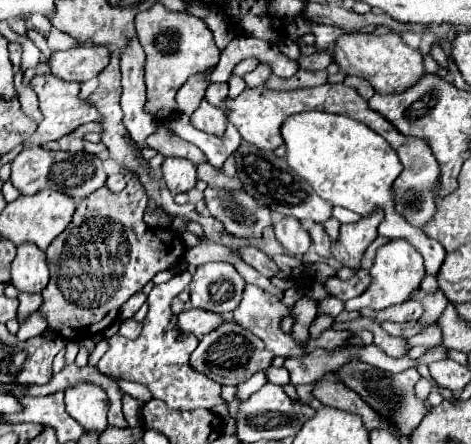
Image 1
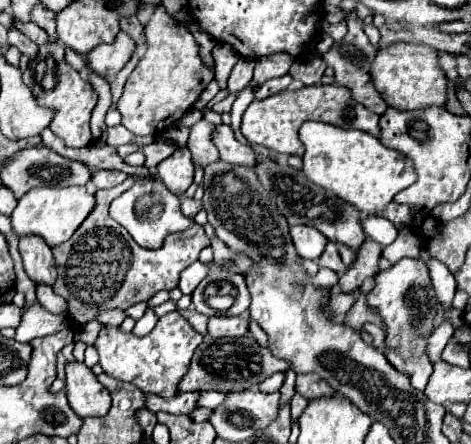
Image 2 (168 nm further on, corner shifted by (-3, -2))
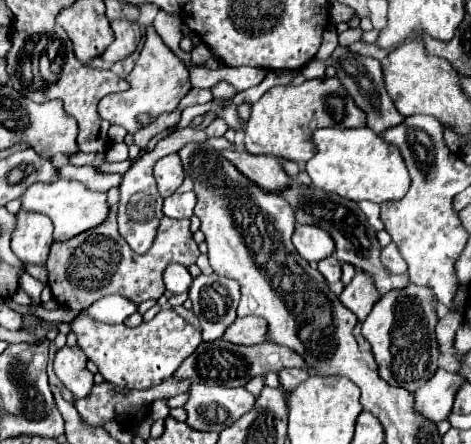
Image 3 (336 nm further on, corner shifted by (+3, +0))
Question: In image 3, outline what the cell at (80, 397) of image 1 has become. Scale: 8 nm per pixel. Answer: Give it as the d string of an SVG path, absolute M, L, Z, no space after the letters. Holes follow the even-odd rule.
M64 346L56 352L54 358L54 372L60 378L60 382L74 394L74 398L84 398L92 386L94 386L94 376L86 368L86 354L78 346Z

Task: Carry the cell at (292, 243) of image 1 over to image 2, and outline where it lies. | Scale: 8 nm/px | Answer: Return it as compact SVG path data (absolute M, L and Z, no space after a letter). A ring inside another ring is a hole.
M292 226L290 236L300 258L314 260L324 252L328 244L328 240L324 240L324 234L316 232L316 228L312 226Z

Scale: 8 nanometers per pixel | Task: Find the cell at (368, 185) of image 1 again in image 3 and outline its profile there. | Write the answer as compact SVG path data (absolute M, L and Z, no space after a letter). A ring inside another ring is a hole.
M320 128L312 134L318 154L306 162L306 172L316 188L350 198L354 202L390 202L404 198L410 178L400 150L394 144L382 140L370 128Z

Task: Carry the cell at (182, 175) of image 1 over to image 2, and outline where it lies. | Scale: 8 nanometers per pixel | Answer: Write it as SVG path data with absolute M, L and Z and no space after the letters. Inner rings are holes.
M180 148L170 158L162 160L158 164L158 170L160 170L158 176L162 178L166 188L176 196L182 196L194 182L194 164L188 148Z

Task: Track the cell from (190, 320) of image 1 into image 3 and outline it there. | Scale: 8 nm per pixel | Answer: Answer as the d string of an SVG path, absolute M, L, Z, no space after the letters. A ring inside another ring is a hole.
M260 316L236 318L234 326L230 326L230 330L226 330L222 338L232 344L242 344L242 346L262 344L268 340L268 322Z

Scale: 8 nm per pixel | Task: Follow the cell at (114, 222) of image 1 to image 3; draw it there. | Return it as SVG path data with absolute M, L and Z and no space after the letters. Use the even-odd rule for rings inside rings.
M118 188L108 190L110 218L106 224L94 230L86 230L84 234L78 234L70 240L52 244L50 256L46 260L48 286L52 290L54 300L60 306L82 310L82 308L90 308L96 300L108 294L120 294L138 304L150 298L160 298L164 292L164 282L162 282L164 268L172 262L188 268L200 256L198 244L192 240L190 220L188 218L176 220L168 216L160 220L154 244L146 254L136 254L134 250L130 250L126 240L118 234L118 224L116 224L118 200L120 200Z

